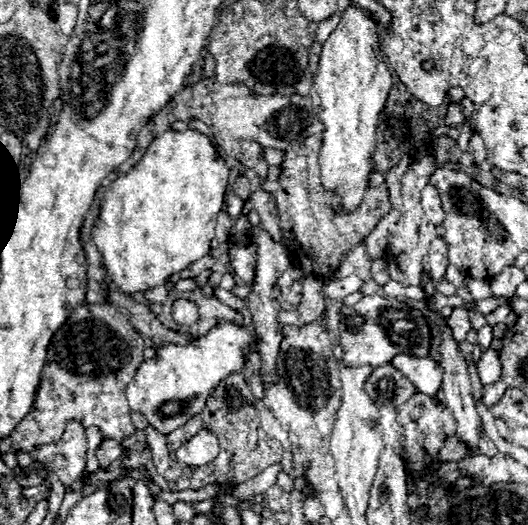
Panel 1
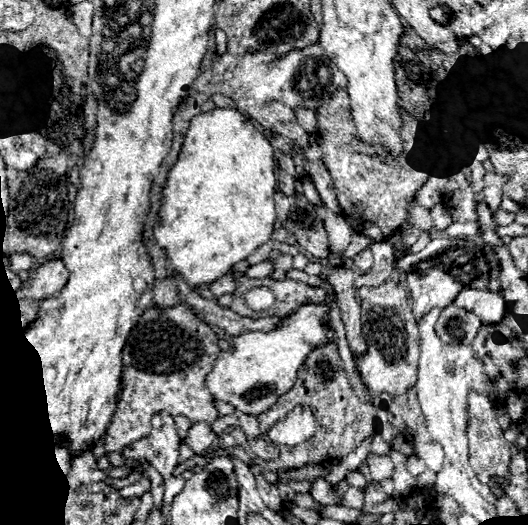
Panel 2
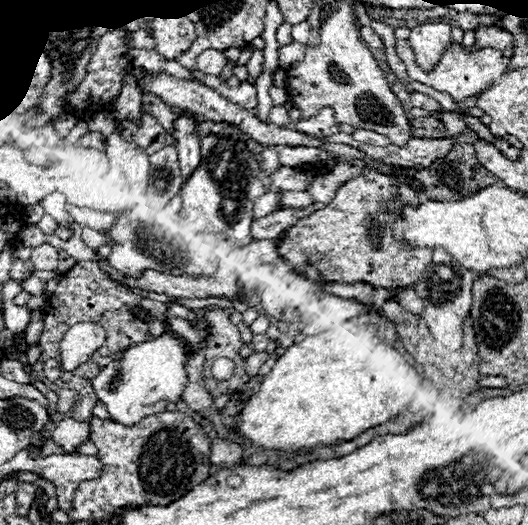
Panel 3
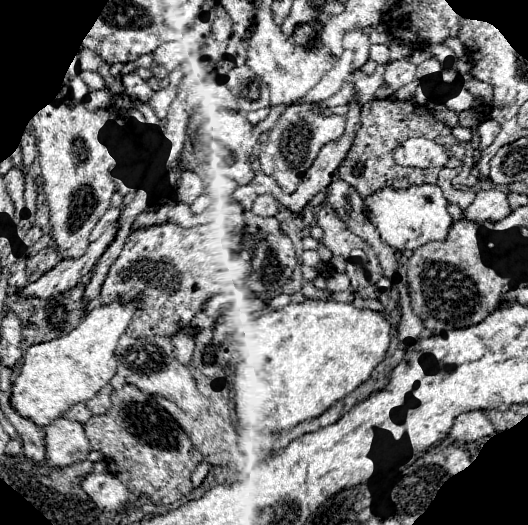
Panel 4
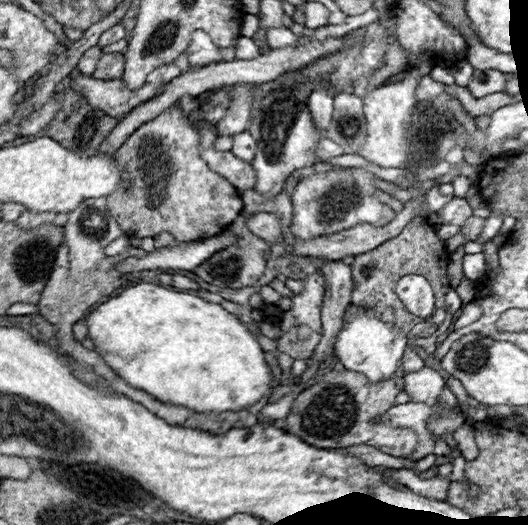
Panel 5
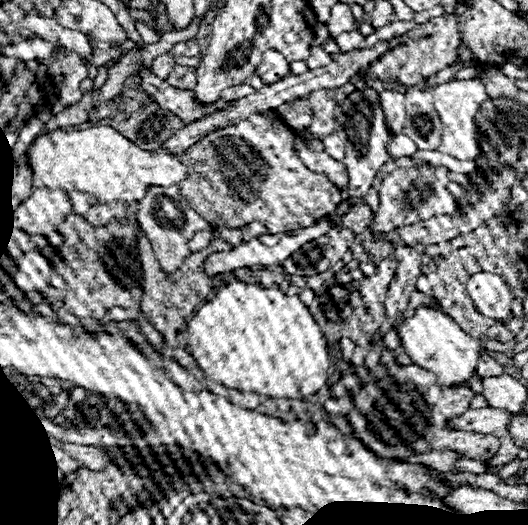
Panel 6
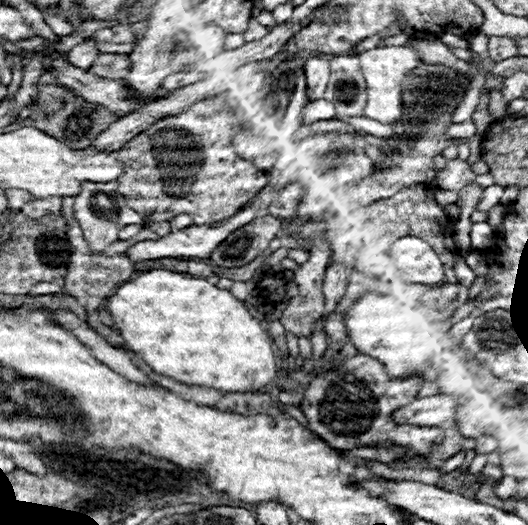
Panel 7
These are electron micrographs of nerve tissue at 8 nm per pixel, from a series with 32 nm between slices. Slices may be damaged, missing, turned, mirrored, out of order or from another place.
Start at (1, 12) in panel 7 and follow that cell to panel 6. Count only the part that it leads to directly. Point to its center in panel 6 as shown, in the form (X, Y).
(82, 11)

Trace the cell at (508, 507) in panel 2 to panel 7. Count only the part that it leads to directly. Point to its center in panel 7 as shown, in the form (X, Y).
(526, 46)

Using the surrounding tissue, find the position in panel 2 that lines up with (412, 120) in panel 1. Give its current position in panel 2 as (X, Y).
(434, 70)

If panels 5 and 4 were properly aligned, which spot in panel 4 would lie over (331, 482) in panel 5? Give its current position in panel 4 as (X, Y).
(515, 343)

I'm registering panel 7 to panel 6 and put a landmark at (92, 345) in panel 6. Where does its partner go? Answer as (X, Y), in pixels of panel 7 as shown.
(19, 320)

